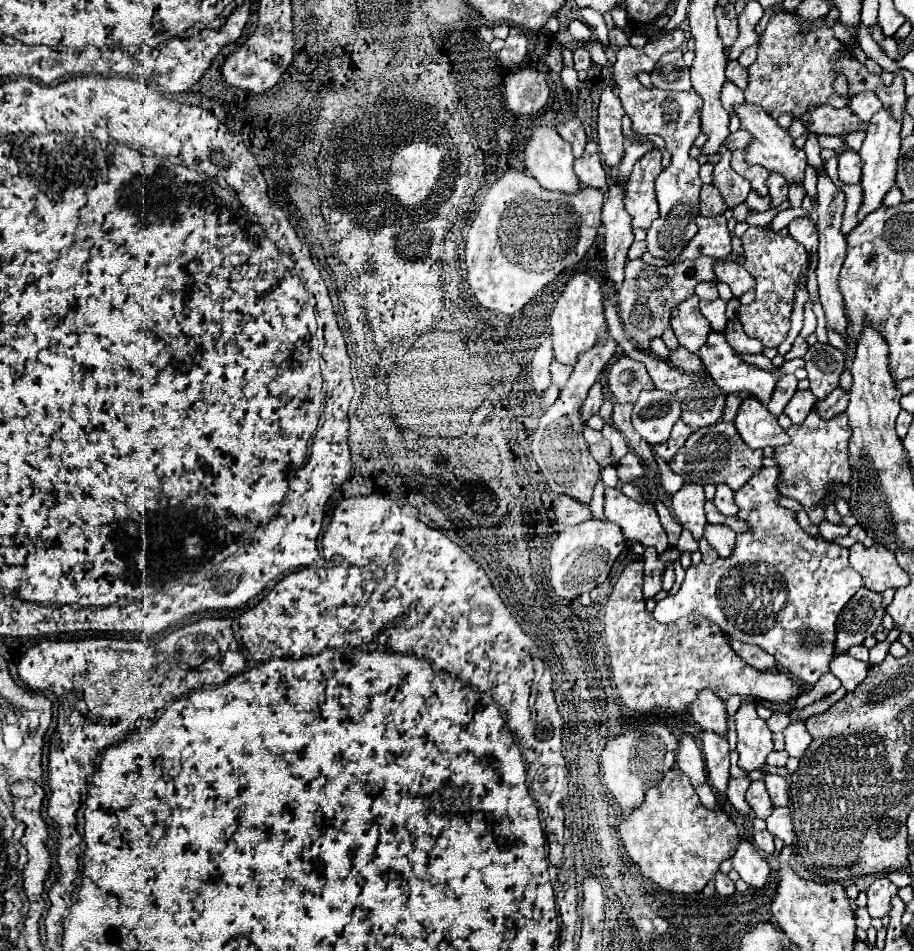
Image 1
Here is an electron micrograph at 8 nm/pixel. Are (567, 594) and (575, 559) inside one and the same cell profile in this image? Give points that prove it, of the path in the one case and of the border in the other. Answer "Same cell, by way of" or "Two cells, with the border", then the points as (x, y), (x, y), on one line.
Same cell, by way of (575, 578)

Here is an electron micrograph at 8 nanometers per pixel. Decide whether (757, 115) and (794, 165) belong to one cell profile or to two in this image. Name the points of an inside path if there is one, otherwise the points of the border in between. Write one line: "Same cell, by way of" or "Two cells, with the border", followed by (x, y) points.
Same cell, by way of (773, 139)

